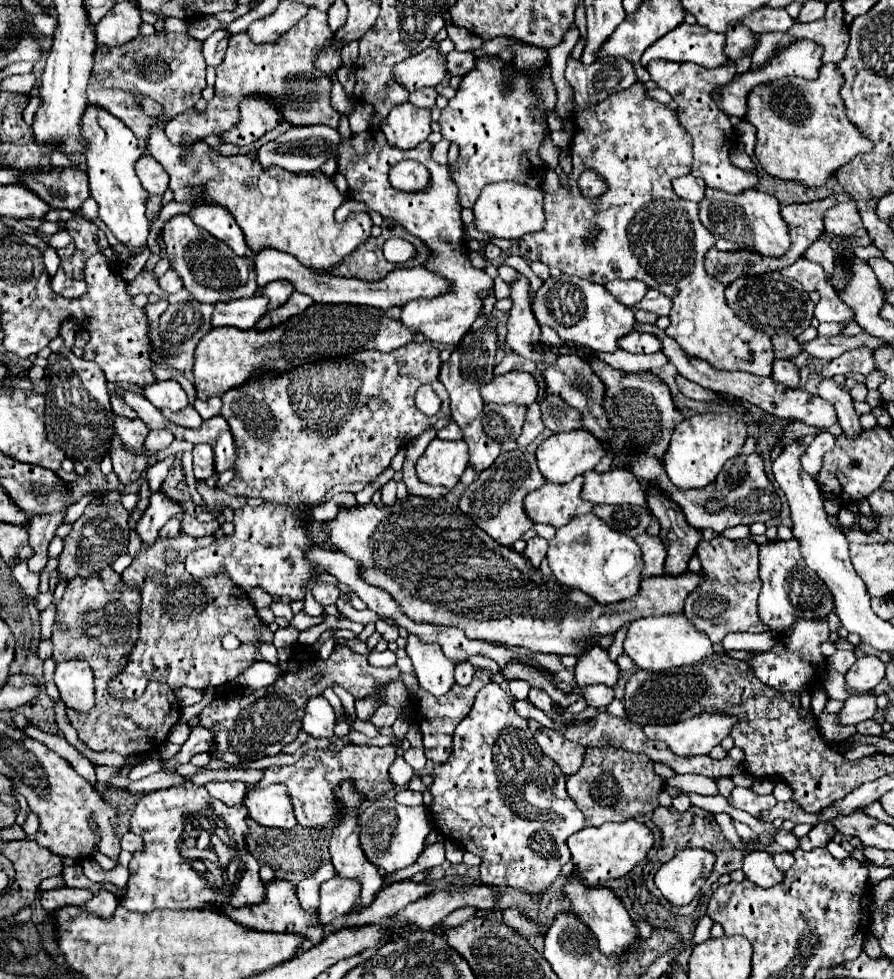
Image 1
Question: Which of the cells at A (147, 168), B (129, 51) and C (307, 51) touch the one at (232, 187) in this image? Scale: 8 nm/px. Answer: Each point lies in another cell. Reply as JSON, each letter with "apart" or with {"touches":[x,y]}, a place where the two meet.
{"A":{"touches":[162,167]},"B":{"touches":[150,132]},"C":{"touches":[177,144]}}

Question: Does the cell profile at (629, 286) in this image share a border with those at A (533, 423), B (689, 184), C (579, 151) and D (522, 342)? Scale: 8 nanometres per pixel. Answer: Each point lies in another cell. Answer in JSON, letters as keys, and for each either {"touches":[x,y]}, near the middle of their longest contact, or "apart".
{"A":"apart","B":"apart","C":{"touches":[616,279]},"D":"apart"}

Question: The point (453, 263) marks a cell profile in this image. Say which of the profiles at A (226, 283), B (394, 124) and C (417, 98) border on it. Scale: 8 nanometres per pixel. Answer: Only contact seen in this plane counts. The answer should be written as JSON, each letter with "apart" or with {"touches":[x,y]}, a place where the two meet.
{"A":"apart","B":{"touches":[397,147]},"C":"apart"}

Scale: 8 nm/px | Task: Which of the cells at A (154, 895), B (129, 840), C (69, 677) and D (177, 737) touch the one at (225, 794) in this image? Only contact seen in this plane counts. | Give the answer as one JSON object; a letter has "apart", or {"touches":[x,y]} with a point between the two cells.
{"A":{"touches":[219,799]},"B":"apart","C":"apart","D":"apart"}

